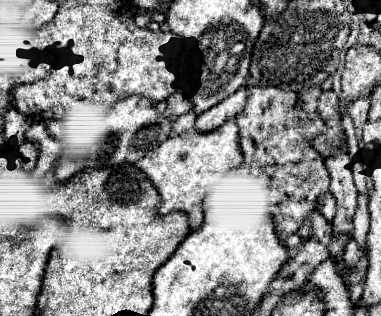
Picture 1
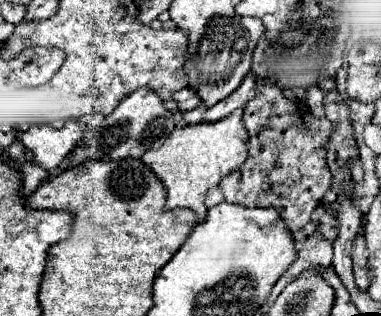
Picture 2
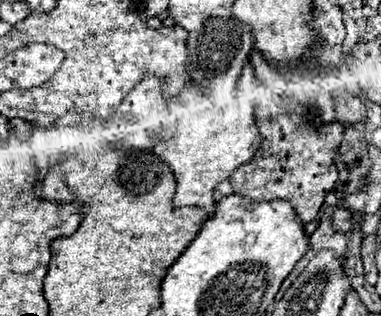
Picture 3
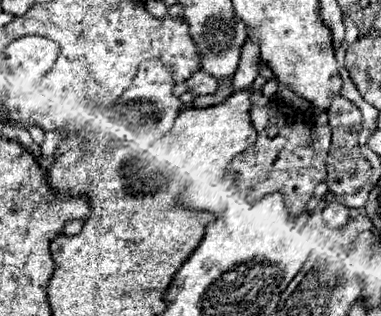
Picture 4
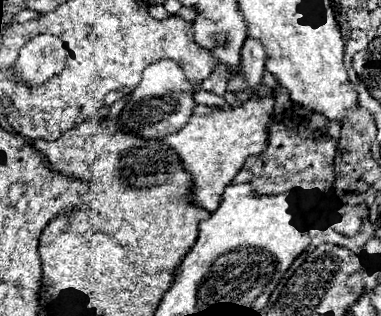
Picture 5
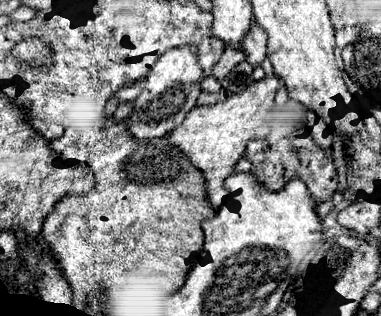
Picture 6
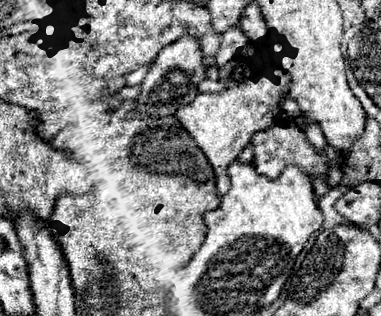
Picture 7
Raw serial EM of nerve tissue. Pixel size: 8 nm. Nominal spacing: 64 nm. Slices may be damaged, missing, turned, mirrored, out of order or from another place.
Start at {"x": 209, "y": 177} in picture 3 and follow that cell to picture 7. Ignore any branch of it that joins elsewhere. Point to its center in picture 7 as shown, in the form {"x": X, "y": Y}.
{"x": 223, "y": 123}

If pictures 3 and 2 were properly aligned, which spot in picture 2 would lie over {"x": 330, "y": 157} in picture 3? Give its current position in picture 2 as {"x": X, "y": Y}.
{"x": 325, "y": 159}

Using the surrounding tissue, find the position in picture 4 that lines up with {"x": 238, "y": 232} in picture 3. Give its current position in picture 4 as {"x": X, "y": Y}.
{"x": 240, "y": 236}

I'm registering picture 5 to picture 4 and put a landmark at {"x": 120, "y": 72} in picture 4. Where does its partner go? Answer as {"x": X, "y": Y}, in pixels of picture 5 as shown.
{"x": 128, "y": 76}

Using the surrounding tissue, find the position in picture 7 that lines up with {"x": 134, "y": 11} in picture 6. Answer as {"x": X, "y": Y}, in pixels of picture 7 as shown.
{"x": 127, "y": 12}

